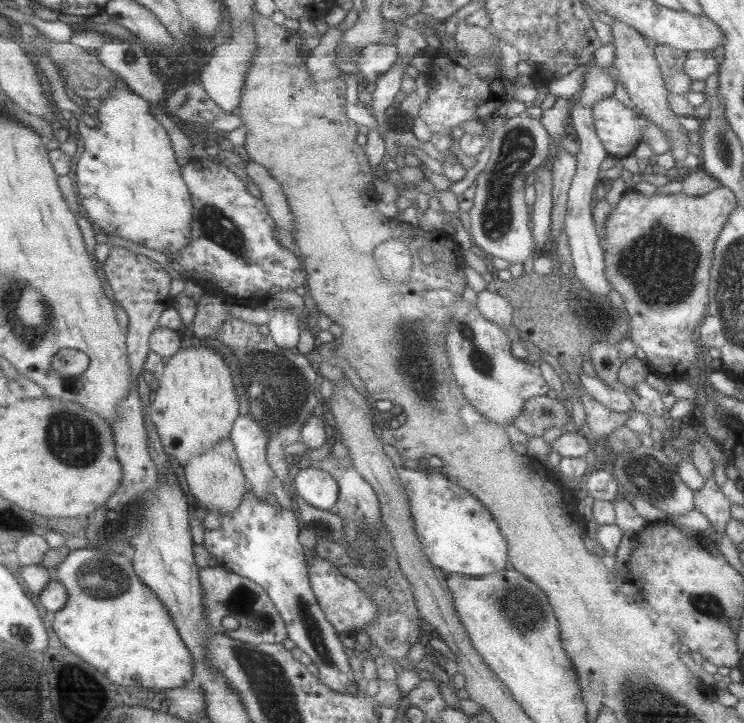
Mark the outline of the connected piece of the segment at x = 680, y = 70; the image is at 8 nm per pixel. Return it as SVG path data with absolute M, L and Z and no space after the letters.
M653 44L655 58L660 64L665 88L669 94L687 95L692 80L684 73L687 53L662 44Z

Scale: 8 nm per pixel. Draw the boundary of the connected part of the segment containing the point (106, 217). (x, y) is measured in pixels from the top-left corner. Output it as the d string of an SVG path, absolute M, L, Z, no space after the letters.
M130 88L113 90L111 96L103 100L99 109L101 127L89 127L84 122L80 135L87 144L87 151L77 164L78 198L86 217L110 235L158 250L168 257L182 254L192 245L194 237L195 200L191 188L180 165L173 138L166 125L152 111L152 102Z

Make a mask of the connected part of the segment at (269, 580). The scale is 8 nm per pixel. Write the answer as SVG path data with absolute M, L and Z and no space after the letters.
M250 490L241 508L231 514L209 512L204 523L207 528L204 543L207 550L217 559L220 559L222 566L226 567L227 570L255 580L268 590L286 619L290 639L297 644L297 647L308 651L308 654L312 656L314 663L319 668L318 676L320 679L330 685L334 691L348 693L348 687L352 682L359 680L360 675L352 670L350 658L346 654L347 647L342 641L341 634L338 633L335 624L328 618L327 612L320 604L319 597L312 584L306 552L304 551L305 546L302 545L300 539L304 524L300 520L299 510L297 508L286 510L282 504L275 501L265 502Z

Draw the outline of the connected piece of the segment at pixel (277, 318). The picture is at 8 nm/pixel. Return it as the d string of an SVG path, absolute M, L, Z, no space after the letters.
M278 309L273 311L274 315L270 321L271 335L274 340L287 349L296 350L302 338L302 323L300 315L294 309Z

